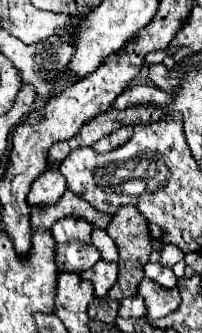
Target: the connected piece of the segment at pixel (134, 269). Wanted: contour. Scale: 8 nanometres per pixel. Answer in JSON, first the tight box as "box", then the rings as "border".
{"box":[106,205,152,301],"border":[[[126,205],[122,209],[118,209],[108,225],[108,235],[116,241],[118,245],[118,251],[120,251],[120,259],[118,259],[118,279],[116,283],[112,285],[112,289],[108,291],[106,299],[116,299],[116,301],[122,301],[126,297],[134,297],[138,293],[138,285],[140,281],[144,279],[144,265],[148,263],[148,257],[152,253],[152,235],[150,235],[150,229],[148,229],[148,223],[146,223],[146,217],[142,219],[140,213],[136,213],[136,209],[132,205]]]}

